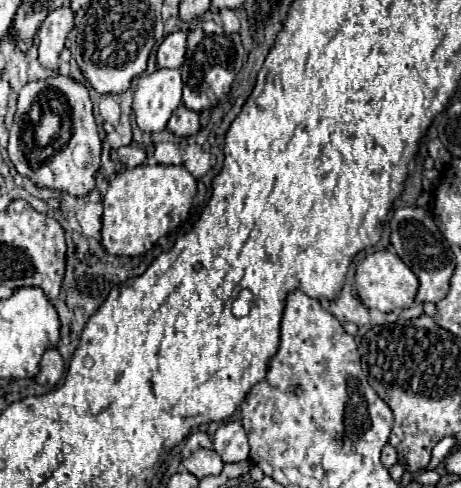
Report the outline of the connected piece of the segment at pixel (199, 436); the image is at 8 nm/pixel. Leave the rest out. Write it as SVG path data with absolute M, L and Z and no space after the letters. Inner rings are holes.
M194 432L194 434L190 434L188 440L186 440L186 444L184 444L184 448L182 448L182 456L186 458L194 450L198 450L198 448L212 448L212 442L210 442L210 438L208 438L206 432Z

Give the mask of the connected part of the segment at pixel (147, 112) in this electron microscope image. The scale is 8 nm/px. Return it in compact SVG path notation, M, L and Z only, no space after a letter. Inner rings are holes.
M162 68L138 80L132 110L144 132L162 132L172 112L182 104L180 70Z

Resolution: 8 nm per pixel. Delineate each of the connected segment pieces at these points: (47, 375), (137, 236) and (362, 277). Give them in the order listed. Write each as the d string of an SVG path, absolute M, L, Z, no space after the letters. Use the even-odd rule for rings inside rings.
M50 348L40 362L40 374L36 376L36 382L42 386L56 386L56 382L60 380L64 372L64 364L62 364L62 356L58 354L56 348Z
M140 164L130 170L118 172L108 182L102 206L102 240L100 244L108 254L116 256L142 256L158 238L174 232L178 224L188 218L192 198L196 194L196 178L184 166L148 166Z
M378 250L364 256L356 264L356 288L364 306L378 308L380 312L396 312L412 306L414 296L418 292L418 278L400 260L398 254L394 254L392 250Z

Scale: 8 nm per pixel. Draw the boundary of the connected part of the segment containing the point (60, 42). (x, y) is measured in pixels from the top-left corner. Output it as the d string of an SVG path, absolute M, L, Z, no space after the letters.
M66 4L64 8L58 8L48 14L44 24L38 30L38 60L44 68L56 70L58 68L58 56L64 50L64 42L68 32L74 26L74 12Z

